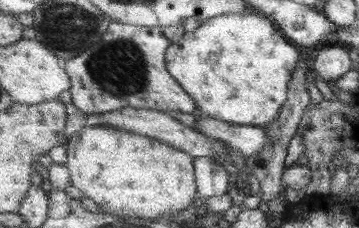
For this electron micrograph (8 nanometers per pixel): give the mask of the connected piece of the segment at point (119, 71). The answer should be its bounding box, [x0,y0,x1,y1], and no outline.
[64,24,195,114]

